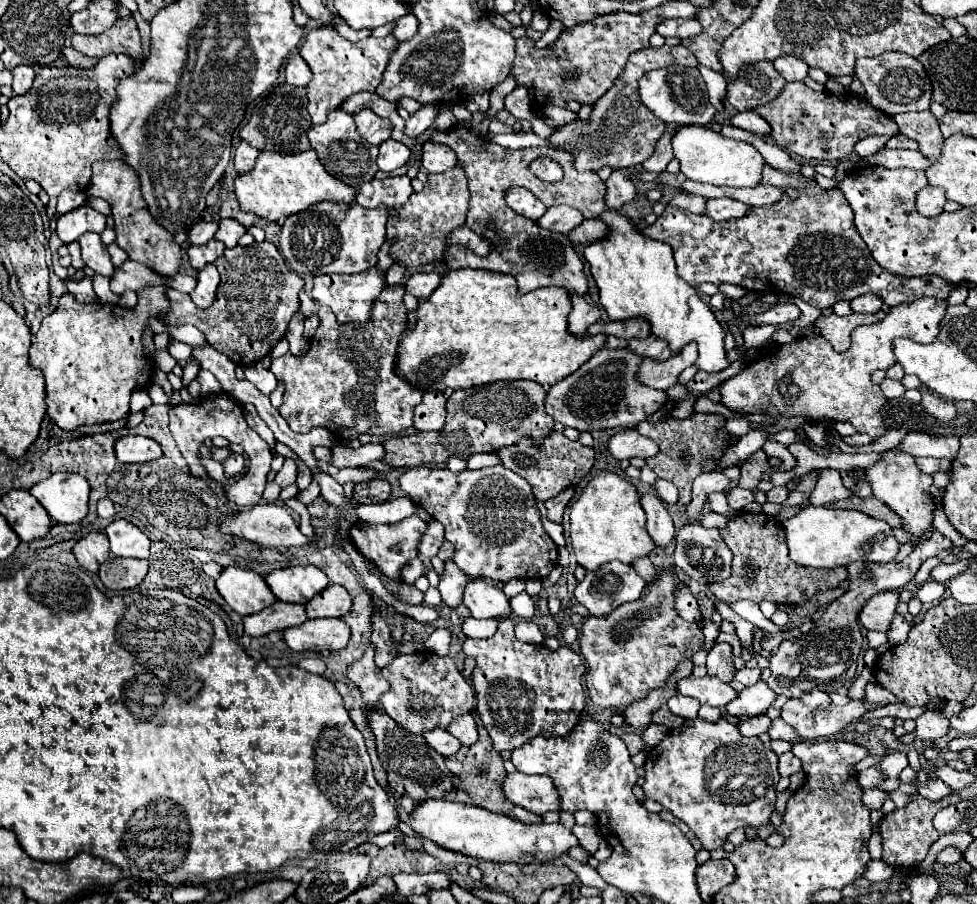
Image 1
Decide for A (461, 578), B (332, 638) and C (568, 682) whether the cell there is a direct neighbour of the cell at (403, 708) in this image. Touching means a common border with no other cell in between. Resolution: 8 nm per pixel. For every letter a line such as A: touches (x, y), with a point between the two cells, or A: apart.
A: apart
B: apart
C: touches (474, 695)

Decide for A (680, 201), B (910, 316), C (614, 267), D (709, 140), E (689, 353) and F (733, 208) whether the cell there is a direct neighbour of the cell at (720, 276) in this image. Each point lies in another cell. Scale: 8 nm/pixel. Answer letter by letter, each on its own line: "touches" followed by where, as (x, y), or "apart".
A: touches (685, 210)
B: touches (919, 299)
C: touches (673, 258)
D: touches (761, 172)
E: apart
F: touches (727, 219)

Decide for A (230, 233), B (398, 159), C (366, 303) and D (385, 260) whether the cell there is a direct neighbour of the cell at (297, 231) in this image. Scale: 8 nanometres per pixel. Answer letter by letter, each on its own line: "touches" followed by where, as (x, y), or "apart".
A: apart
B: apart
C: touches (344, 274)
D: touches (377, 253)

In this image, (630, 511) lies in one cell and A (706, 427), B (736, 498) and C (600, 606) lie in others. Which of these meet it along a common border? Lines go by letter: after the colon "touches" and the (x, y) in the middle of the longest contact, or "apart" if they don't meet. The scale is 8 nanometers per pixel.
A: apart
B: apart
C: touches (611, 561)

